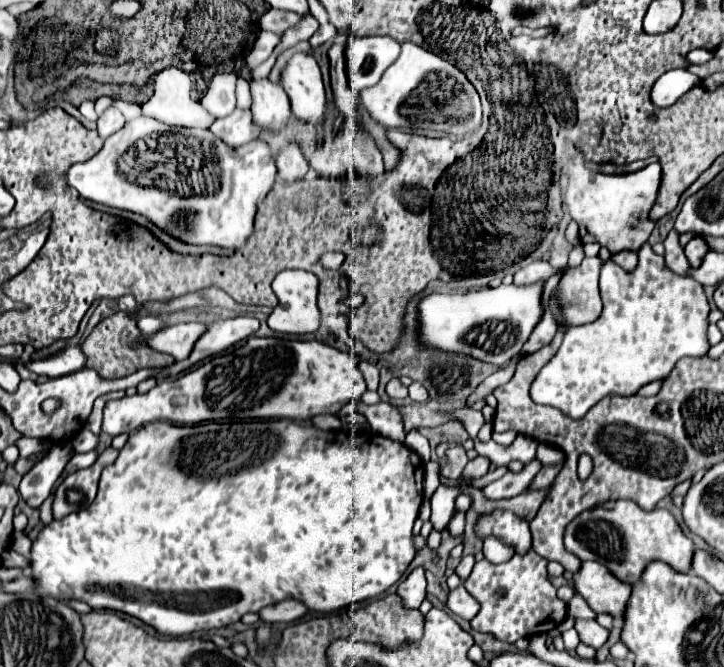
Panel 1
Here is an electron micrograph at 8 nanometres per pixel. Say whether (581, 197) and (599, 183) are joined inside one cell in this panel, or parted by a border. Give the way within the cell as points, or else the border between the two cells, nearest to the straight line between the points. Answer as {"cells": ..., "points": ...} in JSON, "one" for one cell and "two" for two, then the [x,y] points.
{"cells":"one","points":[[591,190]]}

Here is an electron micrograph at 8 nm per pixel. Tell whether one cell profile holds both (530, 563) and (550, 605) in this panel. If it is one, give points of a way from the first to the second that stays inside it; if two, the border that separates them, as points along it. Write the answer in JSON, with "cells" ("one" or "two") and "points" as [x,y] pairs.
{"cells":"one","points":[[532,592]]}

